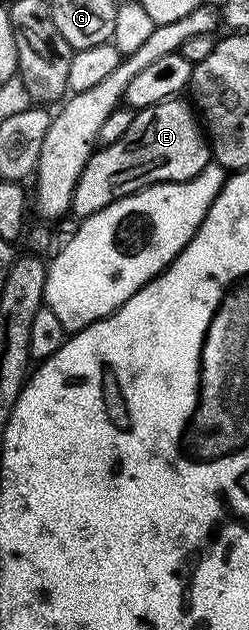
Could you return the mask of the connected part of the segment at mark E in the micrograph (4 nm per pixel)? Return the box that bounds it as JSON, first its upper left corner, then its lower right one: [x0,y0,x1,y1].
[70,98,211,220]

